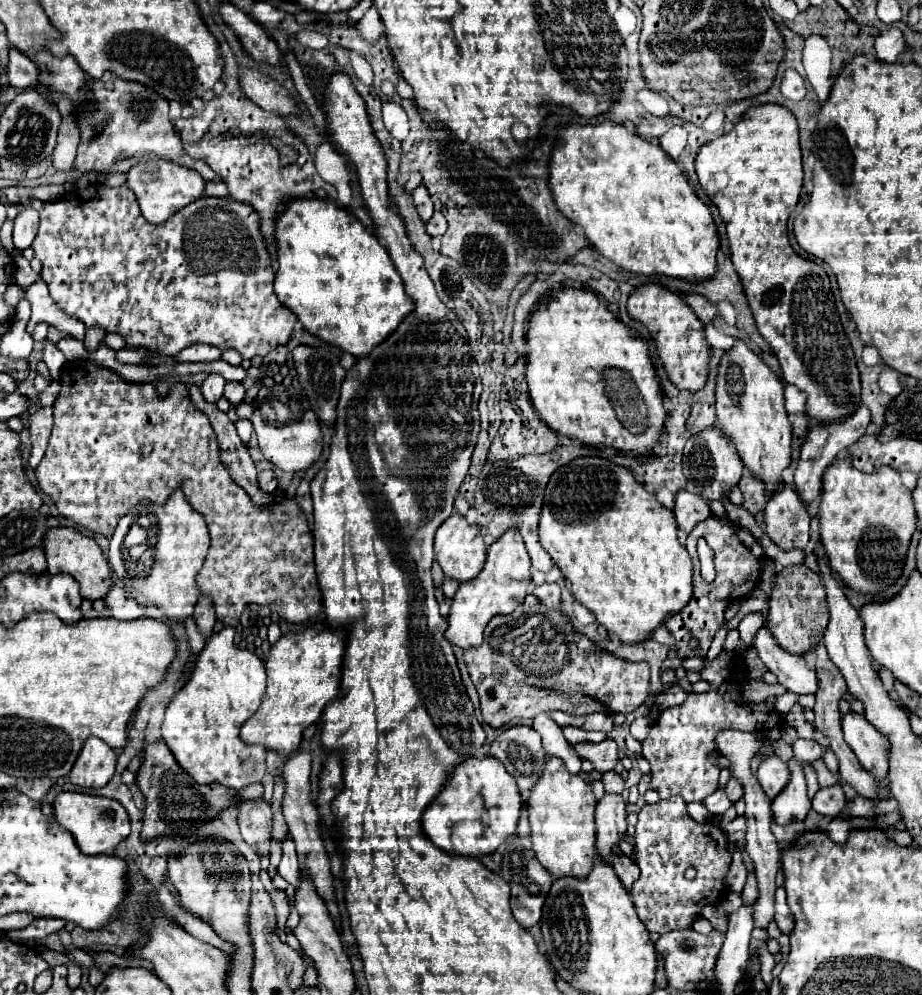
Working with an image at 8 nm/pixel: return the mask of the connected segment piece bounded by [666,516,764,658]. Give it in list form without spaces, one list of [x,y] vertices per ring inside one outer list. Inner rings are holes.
[[[710,516],[708,520],[700,522],[688,534],[686,548],[688,548],[688,554],[694,562],[694,596],[682,612],[672,614],[666,620],[666,628],[676,638],[676,648],[682,658],[690,658],[690,656],[700,658],[702,654],[708,652],[710,642],[714,638],[714,632],[724,624],[724,610],[728,608],[728,604],[734,602],[736,598],[742,600],[746,594],[750,594],[758,586],[760,570],[764,566],[764,550],[746,528],[738,528],[726,520],[718,520],[716,516]],[[698,538],[704,538],[708,542],[708,546],[716,552],[716,556],[714,556],[716,580],[710,584],[700,576],[700,562],[698,562],[698,554],[696,554]],[[692,638],[698,640],[696,648],[690,648]]]

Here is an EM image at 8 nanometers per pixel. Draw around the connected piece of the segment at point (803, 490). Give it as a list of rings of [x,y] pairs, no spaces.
[[[860,406],[856,410],[856,414],[844,418],[844,420],[838,420],[838,422],[832,422],[832,424],[816,424],[810,434],[808,434],[808,440],[806,444],[802,446],[802,454],[800,454],[800,460],[798,460],[798,466],[796,466],[796,474],[794,474],[794,480],[800,488],[800,500],[804,506],[812,504],[820,492],[822,492],[822,476],[824,476],[824,470],[832,464],[834,456],[848,448],[850,444],[858,442],[860,436],[866,434],[866,428],[870,424],[870,410],[866,406]]]

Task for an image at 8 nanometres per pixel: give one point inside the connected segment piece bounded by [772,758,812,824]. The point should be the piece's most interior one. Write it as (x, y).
(792, 803)

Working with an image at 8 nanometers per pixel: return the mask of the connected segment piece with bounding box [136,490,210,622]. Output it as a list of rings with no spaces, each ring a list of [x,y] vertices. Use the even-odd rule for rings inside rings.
[[[174,490],[158,512],[156,554],[152,556],[152,570],[148,570],[148,578],[140,578],[140,582],[136,582],[136,590],[148,596],[148,600],[156,604],[170,620],[184,622],[194,612],[196,600],[200,596],[196,574],[204,564],[208,548],[210,536],[204,516],[190,506],[182,490]]]

